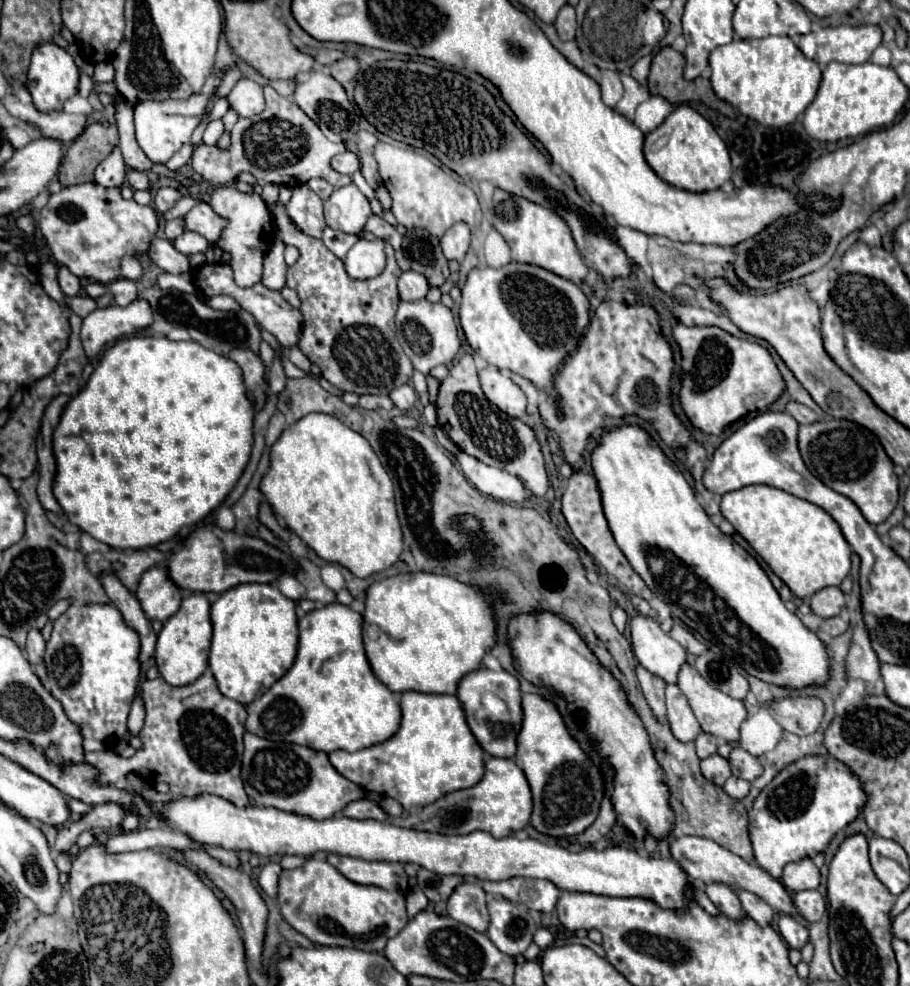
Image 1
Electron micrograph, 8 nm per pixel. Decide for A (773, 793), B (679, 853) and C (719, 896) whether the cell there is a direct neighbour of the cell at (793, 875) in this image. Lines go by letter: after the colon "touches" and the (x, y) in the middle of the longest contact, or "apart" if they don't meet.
A: touches (794, 861)
B: touches (785, 886)
C: apart

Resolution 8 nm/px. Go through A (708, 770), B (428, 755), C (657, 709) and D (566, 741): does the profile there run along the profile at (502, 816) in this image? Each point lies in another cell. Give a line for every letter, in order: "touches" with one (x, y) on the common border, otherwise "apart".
A: apart
B: touches (460, 789)
C: apart
D: touches (529, 787)

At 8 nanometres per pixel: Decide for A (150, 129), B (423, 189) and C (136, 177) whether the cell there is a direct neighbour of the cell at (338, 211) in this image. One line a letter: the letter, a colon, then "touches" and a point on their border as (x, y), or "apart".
A: apart
B: apart
C: apart

